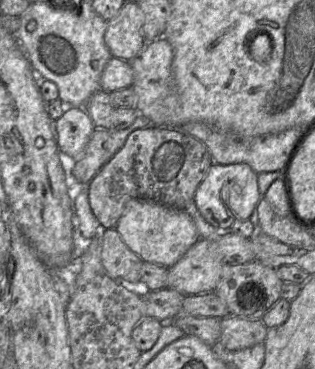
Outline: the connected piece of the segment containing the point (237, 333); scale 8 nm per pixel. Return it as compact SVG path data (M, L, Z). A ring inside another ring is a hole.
M228 316L220 321L221 336L218 343L227 352L235 352L264 343L268 328L261 319Z

